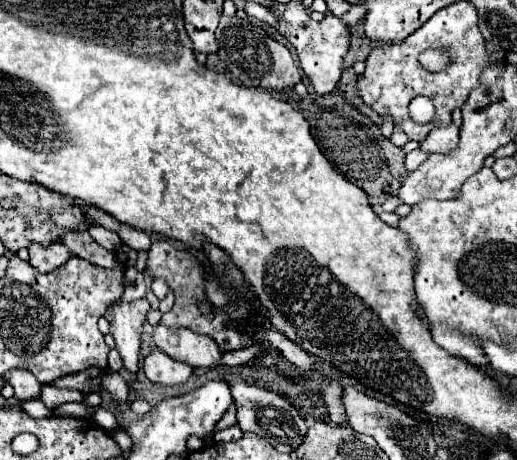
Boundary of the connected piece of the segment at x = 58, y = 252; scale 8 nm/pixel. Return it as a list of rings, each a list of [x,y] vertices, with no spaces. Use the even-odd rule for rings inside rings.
[[[34,243],[28,251],[30,251],[30,265],[38,273],[50,273],[50,271],[62,267],[74,255],[62,243],[54,243],[52,247],[40,247]]]

